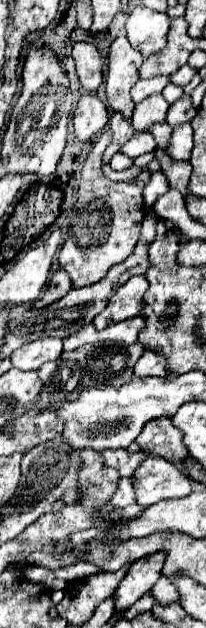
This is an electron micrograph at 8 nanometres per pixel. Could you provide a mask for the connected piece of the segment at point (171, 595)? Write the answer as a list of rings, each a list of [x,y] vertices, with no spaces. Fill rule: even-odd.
[[[164,575],[158,579],[158,583],[152,587],[152,595],[156,595],[156,603],[160,603],[160,601],[168,601],[168,603],[172,603],[172,601],[178,601],[178,591],[176,591],[176,587],[168,581],[168,579],[164,579]]]

